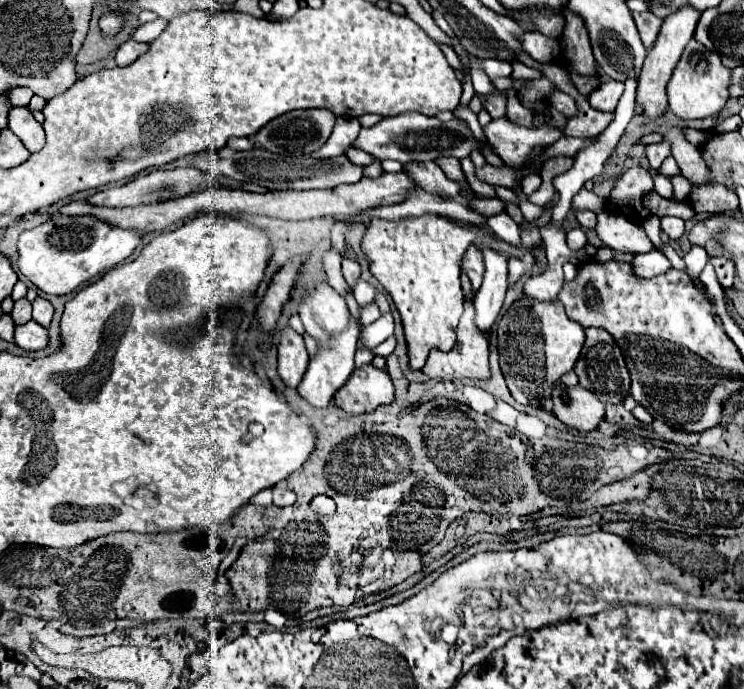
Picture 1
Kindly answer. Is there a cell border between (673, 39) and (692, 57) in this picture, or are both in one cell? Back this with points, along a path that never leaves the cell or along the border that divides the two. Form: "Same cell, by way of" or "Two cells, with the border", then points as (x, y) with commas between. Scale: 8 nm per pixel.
Two cells, with the border (668, 110), (667, 85), (673, 76), (673, 71), (680, 61), (687, 43), (693, 38)

